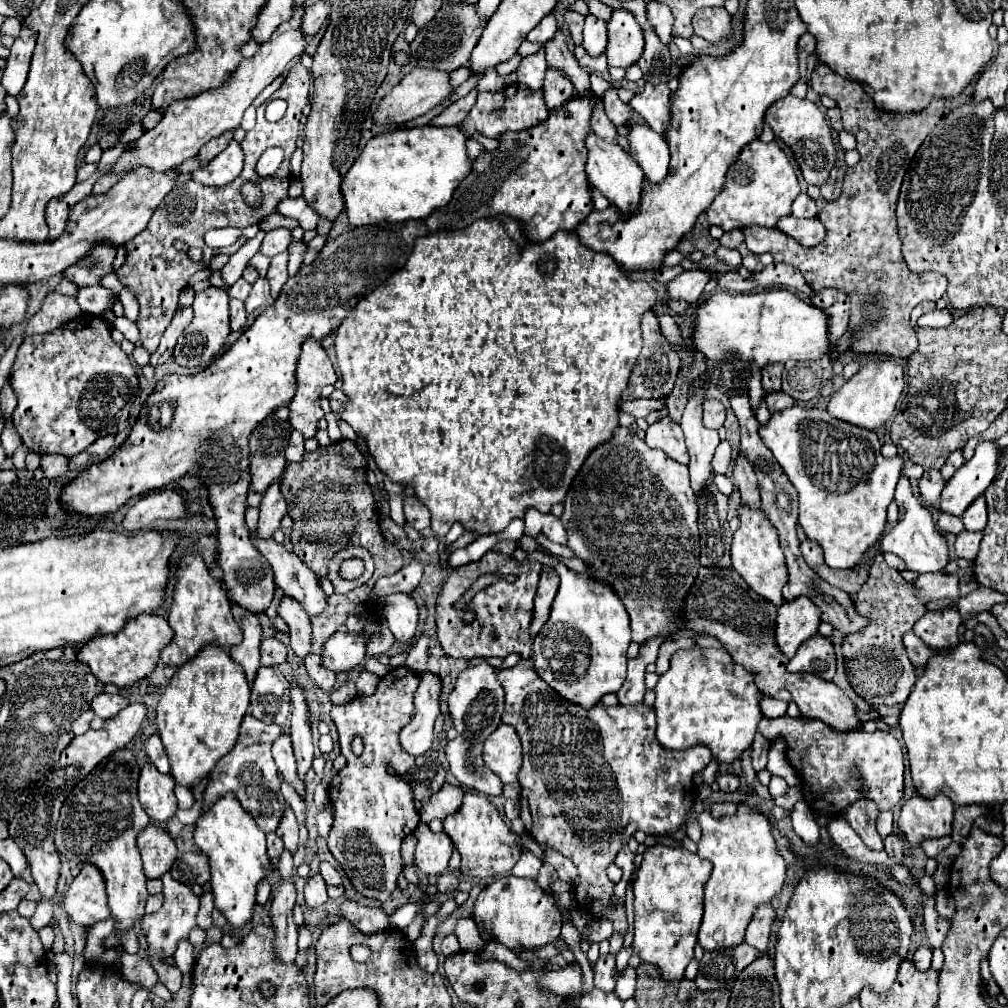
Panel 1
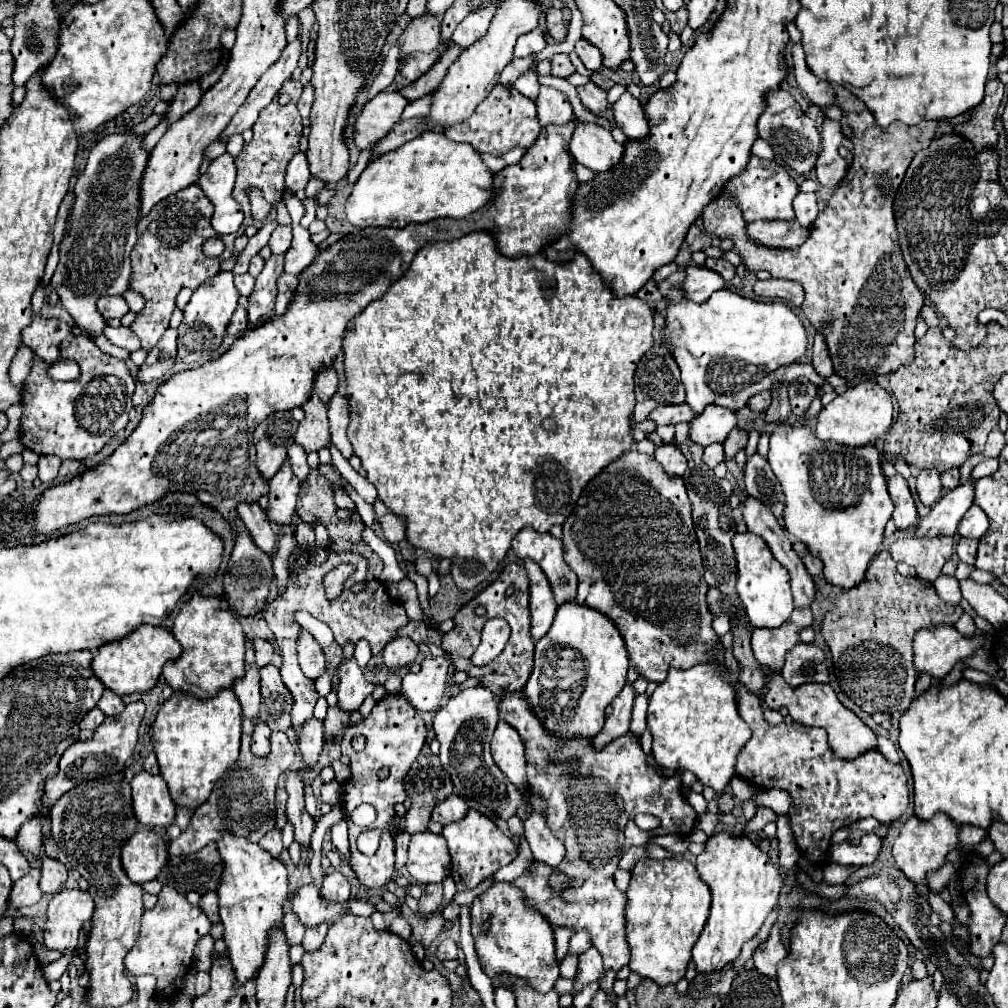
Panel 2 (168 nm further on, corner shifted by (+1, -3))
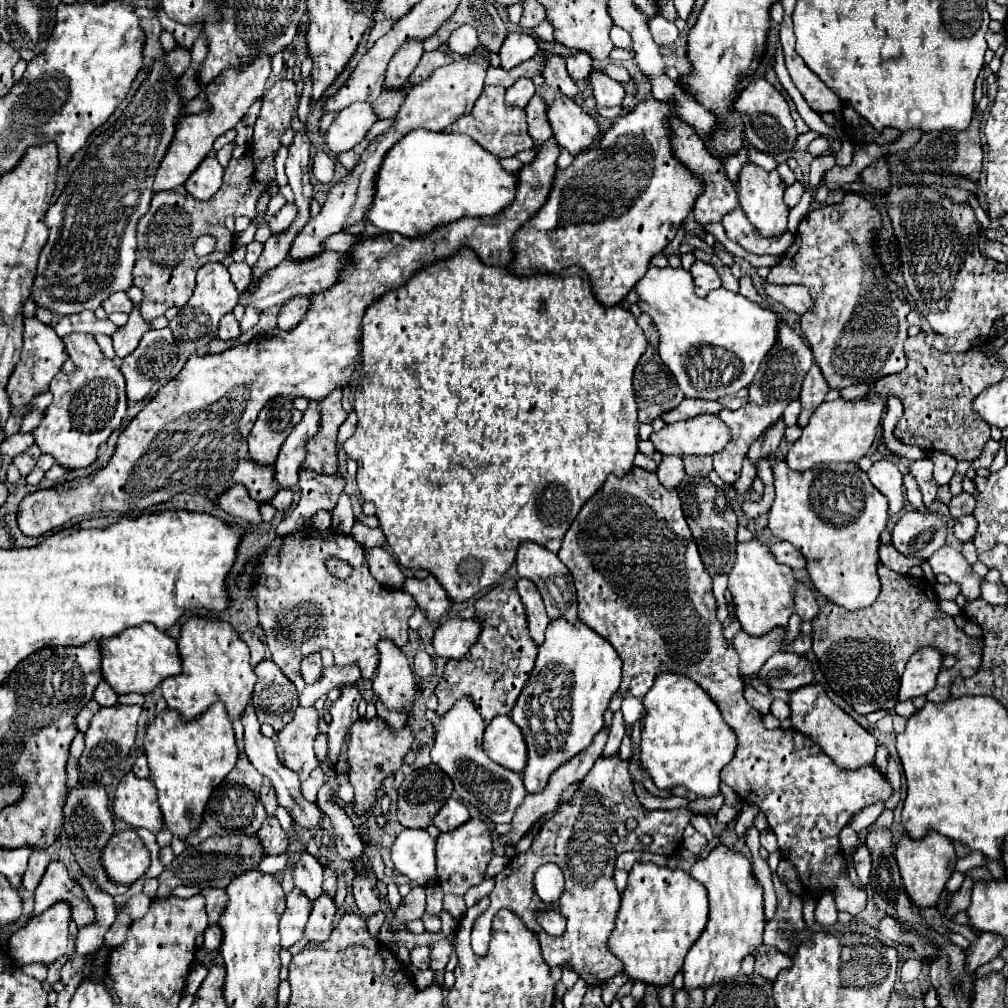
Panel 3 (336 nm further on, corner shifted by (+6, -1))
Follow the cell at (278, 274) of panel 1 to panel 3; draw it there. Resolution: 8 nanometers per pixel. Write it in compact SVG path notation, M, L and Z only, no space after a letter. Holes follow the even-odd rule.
M293 296L293 298L289 298L289 300L281 306L281 310L279 310L279 314L277 314L277 324L279 324L279 328L281 328L281 330L291 330L291 328L295 328L295 324L299 324L299 320L301 320L303 314L307 312L307 308L309 308L309 298L307 298L307 296Z

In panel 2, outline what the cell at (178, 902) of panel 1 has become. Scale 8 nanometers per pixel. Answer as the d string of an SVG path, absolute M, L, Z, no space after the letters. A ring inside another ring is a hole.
M164 886L158 894L158 902L152 910L144 910L140 934L132 950L124 958L124 966L130 974L152 974L156 976L156 998L174 998L184 988L184 976L192 966L192 956L196 942L208 934L212 922L206 918L200 906L194 906L186 900L184 894L176 892L172 886Z

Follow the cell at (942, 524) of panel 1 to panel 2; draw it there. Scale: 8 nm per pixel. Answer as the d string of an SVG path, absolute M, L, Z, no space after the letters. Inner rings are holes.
M902 536L890 546L890 556L896 562L906 562L916 568L920 578L934 582L942 566L952 556L952 538L908 538Z

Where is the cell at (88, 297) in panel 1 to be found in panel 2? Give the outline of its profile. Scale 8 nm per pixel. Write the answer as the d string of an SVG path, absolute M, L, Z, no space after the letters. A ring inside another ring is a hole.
M106 296L98 300L98 312L104 318L122 318L128 310L130 308L122 296Z

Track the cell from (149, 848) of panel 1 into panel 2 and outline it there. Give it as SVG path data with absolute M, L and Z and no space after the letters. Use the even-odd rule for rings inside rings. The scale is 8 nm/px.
M140 826L122 846L122 868L134 884L154 880L166 864L166 842L152 828Z

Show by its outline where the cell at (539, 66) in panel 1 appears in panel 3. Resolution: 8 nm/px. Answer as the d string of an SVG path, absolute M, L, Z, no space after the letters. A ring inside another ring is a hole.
M519 78L513 86L507 88L507 94L505 94L505 102L509 106L519 106L519 108L525 108L525 104L533 98L535 94L535 86L529 78Z

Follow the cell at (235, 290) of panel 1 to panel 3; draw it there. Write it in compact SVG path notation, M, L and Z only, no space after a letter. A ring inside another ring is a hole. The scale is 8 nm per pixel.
M233 262L233 264L229 266L229 272L231 272L231 280L233 280L237 292L239 292L239 294L245 292L247 286L249 286L249 282L251 282L251 268L249 268L245 262L241 262L241 264Z

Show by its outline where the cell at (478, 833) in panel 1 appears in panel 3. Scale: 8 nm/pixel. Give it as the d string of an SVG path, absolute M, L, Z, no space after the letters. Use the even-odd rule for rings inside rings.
M471 818L453 832L441 832L437 836L437 878L441 890L445 894L463 896L471 886L483 882L487 866L493 856L495 856L495 842L483 820Z

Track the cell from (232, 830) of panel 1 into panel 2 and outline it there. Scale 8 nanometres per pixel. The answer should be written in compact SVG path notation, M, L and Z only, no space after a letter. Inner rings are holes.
M230 834L218 840L222 860L226 860L226 872L218 886L220 896L220 918L224 924L224 942L228 958L236 972L236 982L244 984L254 980L264 964L270 934L282 930L284 902L288 900L288 878L286 868L280 860L272 858L258 844L250 844L242 838L230 838Z

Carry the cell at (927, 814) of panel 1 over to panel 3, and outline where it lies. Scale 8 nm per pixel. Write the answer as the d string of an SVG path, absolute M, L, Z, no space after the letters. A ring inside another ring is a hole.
M933 832L933 836L925 836L925 840L909 840L903 834L901 840L897 842L895 858L899 864L903 886L909 892L909 898L923 908L935 906L939 900L939 894L945 888L945 882L949 880L949 876L955 870L957 856L955 856L953 844L949 840L945 840L945 836L937 836L937 832Z

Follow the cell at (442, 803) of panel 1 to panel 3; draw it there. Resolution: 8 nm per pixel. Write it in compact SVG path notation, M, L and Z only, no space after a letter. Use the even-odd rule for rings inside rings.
M451 798L451 800L447 800L447 804L443 804L443 808L435 814L433 824L435 824L441 832L449 832L449 830L465 824L467 820L469 820L467 806Z

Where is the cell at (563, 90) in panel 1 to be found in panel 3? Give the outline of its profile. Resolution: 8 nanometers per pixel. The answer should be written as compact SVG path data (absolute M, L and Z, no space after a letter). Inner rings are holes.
M535 94L525 106L525 112L527 112L527 124L529 124L531 138L535 142L545 142L553 134L553 130L549 128L549 118L547 118L547 102Z

